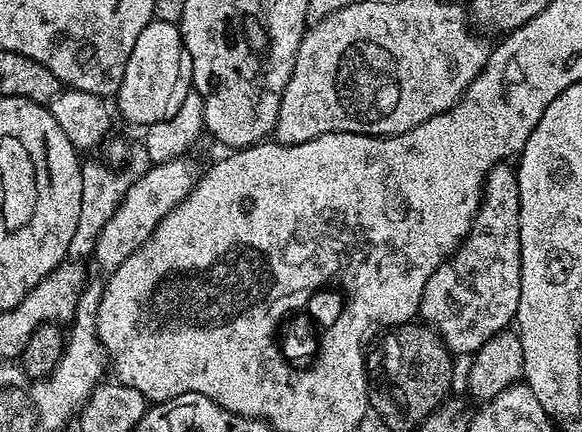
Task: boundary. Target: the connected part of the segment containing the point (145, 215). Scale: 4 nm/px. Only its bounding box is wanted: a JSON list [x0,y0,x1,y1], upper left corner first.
[95,157,199,272]

